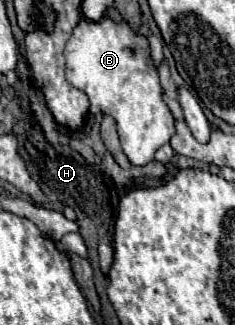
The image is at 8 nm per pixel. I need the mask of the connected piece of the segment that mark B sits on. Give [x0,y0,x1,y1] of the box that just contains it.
[65,17,175,167]

